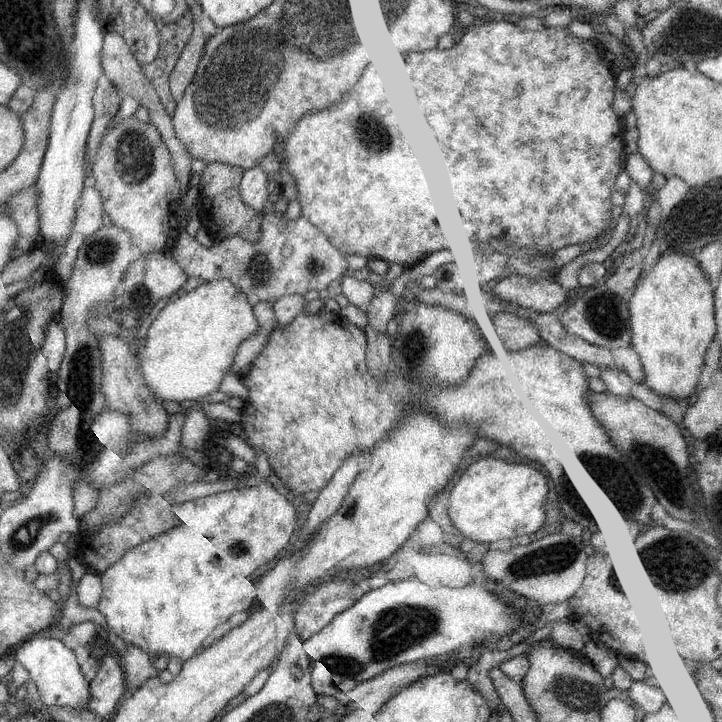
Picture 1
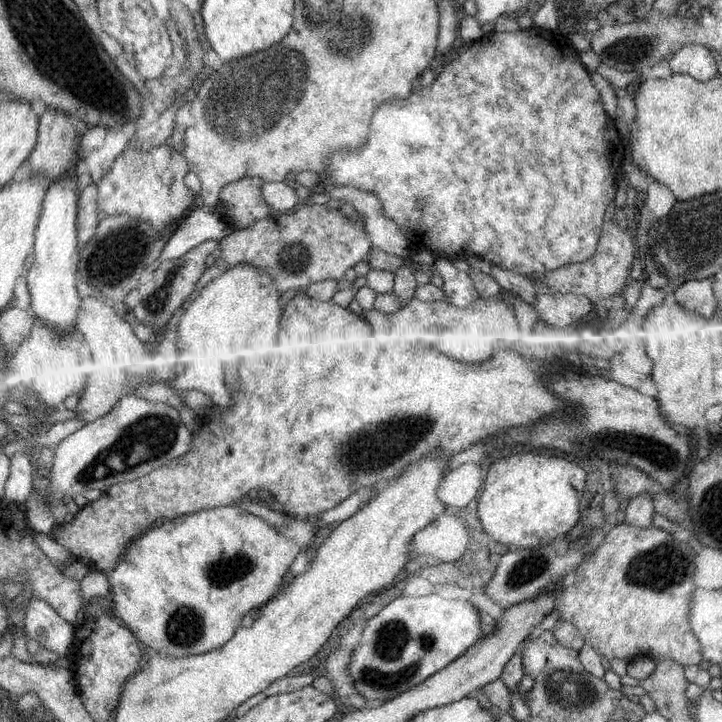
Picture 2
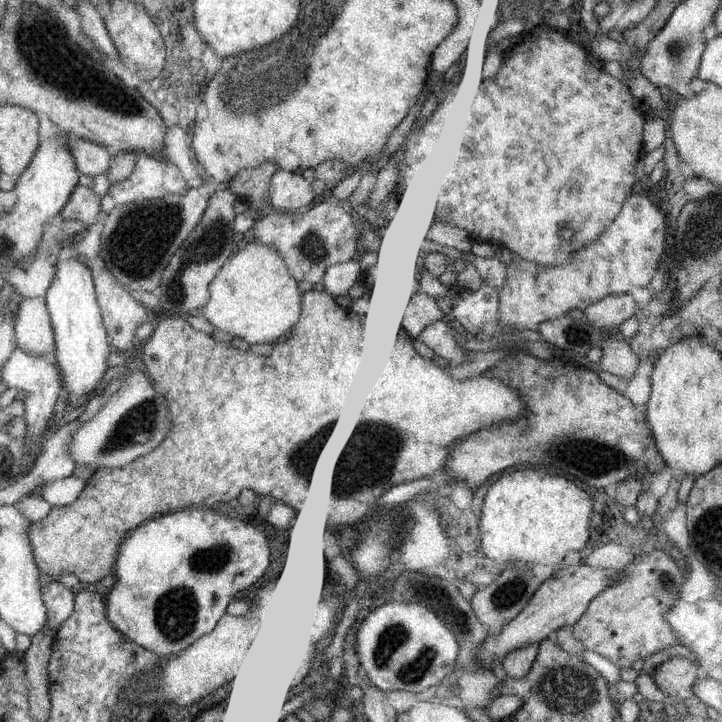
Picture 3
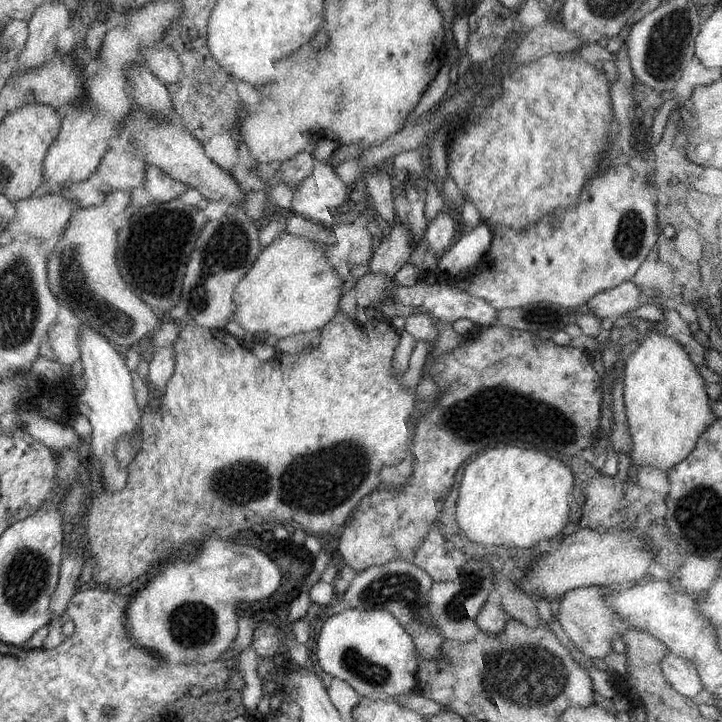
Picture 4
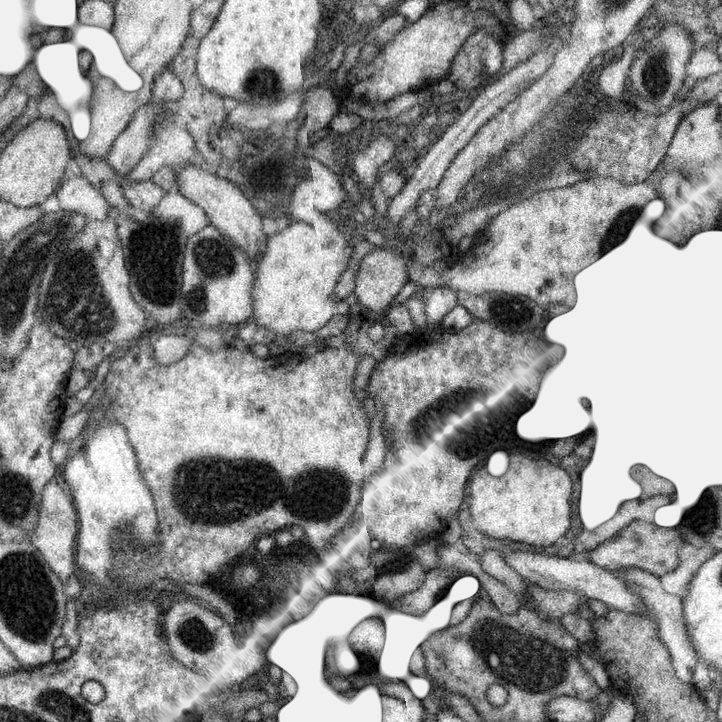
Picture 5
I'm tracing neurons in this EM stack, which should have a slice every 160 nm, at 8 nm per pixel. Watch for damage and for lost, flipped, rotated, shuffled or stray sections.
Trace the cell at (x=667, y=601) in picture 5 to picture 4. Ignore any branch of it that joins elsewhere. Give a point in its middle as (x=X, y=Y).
(x=685, y=679)

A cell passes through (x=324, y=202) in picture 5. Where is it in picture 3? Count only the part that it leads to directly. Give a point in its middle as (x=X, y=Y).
(x=288, y=191)

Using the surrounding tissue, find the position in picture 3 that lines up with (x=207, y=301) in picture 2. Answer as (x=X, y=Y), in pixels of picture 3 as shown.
(x=212, y=298)

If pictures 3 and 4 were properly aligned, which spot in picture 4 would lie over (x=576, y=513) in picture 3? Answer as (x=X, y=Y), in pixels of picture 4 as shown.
(x=558, y=486)

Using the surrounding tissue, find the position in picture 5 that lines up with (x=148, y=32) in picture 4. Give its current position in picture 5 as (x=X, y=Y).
(x=139, y=46)

